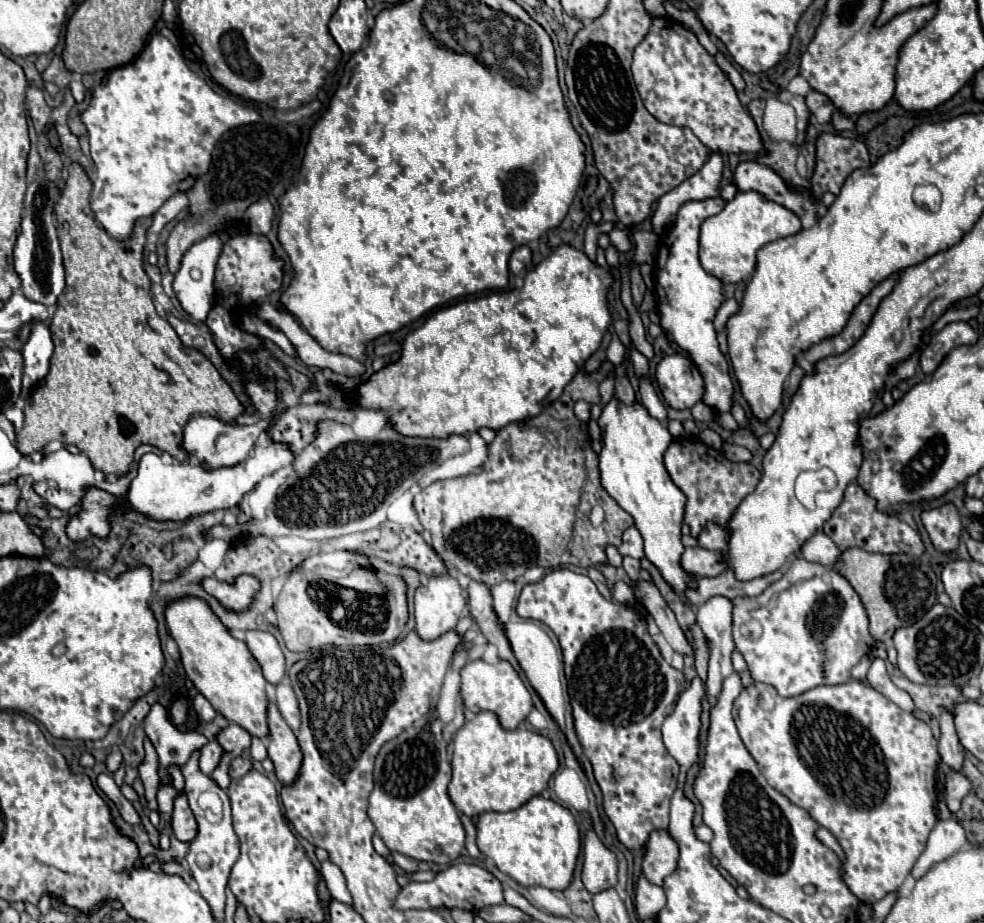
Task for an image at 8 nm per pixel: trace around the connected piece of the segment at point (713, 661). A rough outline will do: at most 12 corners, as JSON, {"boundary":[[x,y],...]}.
{"boundary":[[732,602],[698,608],[710,646],[706,696],[712,708],[734,672]]}

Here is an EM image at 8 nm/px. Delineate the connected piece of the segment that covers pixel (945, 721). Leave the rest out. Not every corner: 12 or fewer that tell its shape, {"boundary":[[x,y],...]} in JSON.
{"boundary":[[952,714],[940,716],[938,742],[942,762],[962,772],[964,750],[958,742]]}

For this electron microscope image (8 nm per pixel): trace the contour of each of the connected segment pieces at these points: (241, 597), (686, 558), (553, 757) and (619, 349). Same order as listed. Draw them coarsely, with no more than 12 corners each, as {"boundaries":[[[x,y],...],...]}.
{"boundaries":[[[240,576],[234,584],[206,578],[206,592],[230,610],[244,610],[260,582]],[[685,545],[680,564],[694,578],[724,572],[722,550]],[[478,712],[454,734],[458,812],[516,810],[558,770],[552,742]],[[616,334],[612,335],[606,358],[614,367],[624,359],[625,347]]]}

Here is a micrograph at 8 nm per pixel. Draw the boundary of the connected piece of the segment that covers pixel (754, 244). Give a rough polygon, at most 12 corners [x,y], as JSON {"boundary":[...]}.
{"boundary":[[738,192],[700,228],[700,264],[748,282],[756,252],[792,236],[794,212]]}

